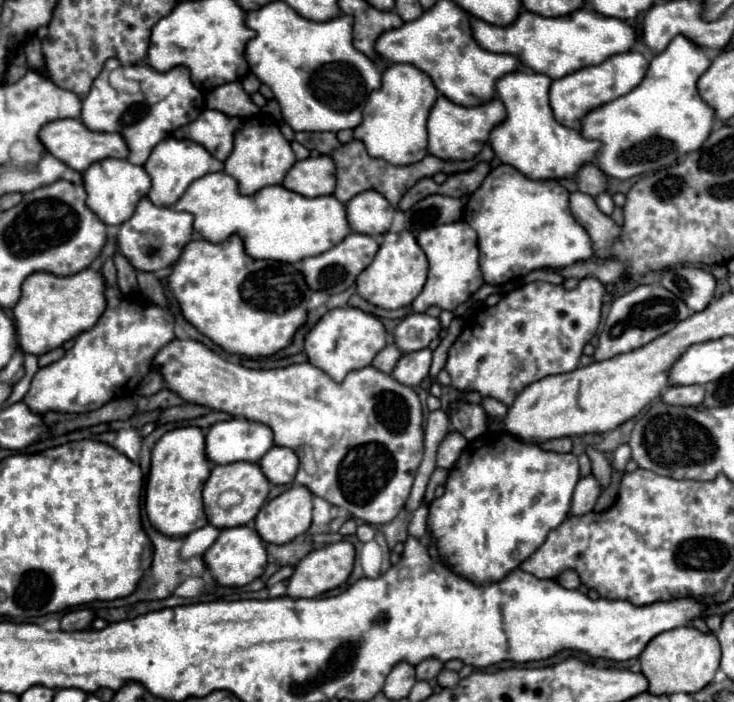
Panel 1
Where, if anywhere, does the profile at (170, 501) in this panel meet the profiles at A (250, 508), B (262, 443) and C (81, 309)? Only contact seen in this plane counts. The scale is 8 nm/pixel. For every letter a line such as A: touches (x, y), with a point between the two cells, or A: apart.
A: touches (202, 495)
B: touches (204, 450)
C: apart

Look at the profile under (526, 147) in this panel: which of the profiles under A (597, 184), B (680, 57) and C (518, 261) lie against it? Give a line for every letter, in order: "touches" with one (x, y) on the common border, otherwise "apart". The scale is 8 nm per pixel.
A: touches (581, 166)
B: touches (591, 138)
C: touches (528, 175)

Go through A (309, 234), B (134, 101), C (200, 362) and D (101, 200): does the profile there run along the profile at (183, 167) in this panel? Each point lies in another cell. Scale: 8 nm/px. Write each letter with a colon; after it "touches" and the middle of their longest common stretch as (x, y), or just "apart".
A: touches (193, 182)
B: touches (153, 148)
C: apart
D: touches (150, 179)

